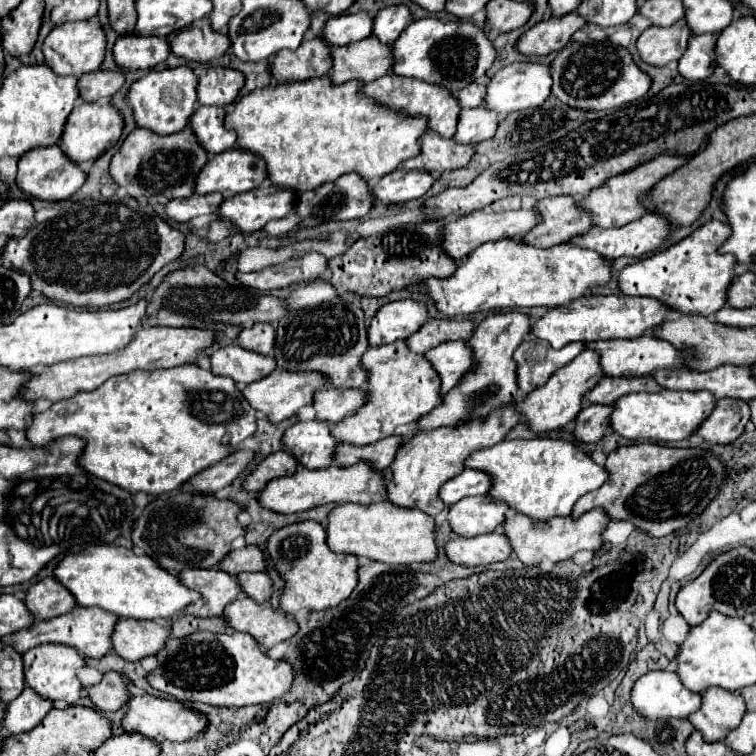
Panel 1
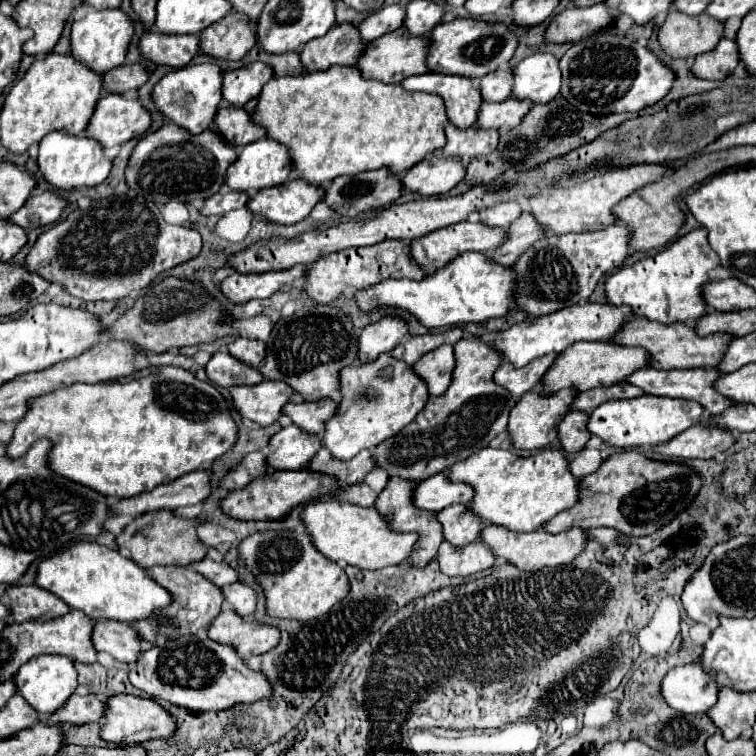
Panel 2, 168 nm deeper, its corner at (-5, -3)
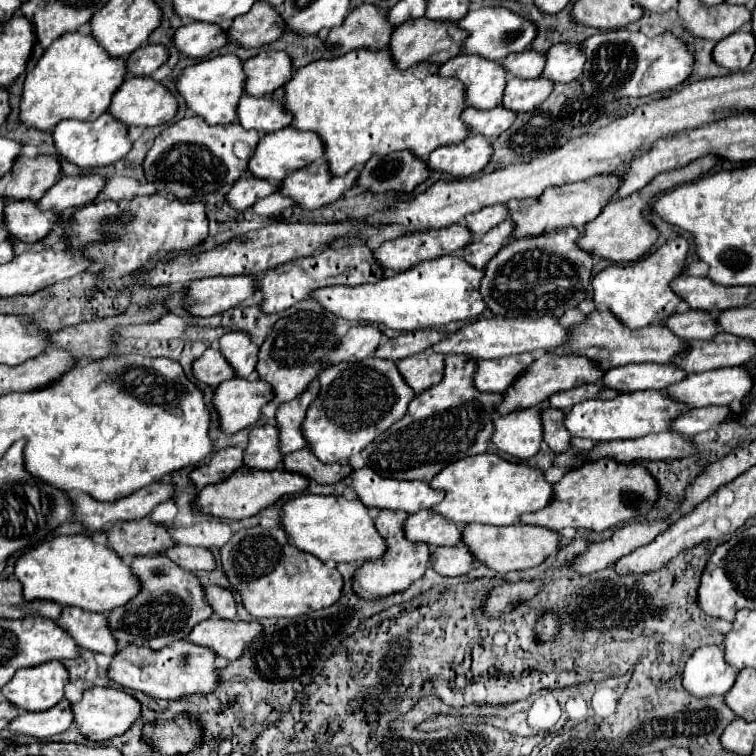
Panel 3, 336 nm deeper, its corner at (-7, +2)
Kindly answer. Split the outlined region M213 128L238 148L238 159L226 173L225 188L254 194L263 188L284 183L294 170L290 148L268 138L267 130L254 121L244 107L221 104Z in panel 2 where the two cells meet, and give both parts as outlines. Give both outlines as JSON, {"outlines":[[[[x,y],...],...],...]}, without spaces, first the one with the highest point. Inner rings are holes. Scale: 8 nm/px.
{"outlines":[[[[225,103],[217,111],[213,128],[238,149],[268,137],[267,130],[244,107]]],[[[266,137],[238,149],[238,159],[226,173],[225,188],[254,194],[263,188],[284,183],[292,170],[294,166],[290,148]]]]}

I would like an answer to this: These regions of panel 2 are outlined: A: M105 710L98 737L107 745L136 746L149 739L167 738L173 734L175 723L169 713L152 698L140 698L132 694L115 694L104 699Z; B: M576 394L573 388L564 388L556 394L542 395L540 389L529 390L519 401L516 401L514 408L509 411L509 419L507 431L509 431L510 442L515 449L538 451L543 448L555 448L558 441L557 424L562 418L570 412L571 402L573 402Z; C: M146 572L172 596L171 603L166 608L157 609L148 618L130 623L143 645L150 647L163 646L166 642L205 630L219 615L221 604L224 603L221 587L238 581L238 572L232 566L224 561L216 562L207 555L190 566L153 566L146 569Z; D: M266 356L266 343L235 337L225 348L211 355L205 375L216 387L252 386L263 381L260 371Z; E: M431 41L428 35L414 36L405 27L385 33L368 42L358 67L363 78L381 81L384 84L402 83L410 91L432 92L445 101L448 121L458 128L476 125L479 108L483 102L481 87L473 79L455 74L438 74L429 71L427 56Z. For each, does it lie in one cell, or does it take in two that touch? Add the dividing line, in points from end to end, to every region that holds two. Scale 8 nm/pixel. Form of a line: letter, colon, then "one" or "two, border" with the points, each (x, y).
A: one
B: one
C: two, border (190, 564), (197, 572), (201, 573), (220, 589)
D: two, border (225, 348), (238, 361), (251, 368), (259, 369)
E: two, border (430, 71), (409, 75), (402, 82)

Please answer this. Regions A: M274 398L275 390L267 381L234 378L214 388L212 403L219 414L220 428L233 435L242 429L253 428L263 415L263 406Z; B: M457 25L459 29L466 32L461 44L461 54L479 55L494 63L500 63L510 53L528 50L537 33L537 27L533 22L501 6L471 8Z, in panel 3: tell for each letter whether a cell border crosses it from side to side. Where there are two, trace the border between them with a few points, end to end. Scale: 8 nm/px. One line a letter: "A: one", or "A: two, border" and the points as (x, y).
A: one
B: one

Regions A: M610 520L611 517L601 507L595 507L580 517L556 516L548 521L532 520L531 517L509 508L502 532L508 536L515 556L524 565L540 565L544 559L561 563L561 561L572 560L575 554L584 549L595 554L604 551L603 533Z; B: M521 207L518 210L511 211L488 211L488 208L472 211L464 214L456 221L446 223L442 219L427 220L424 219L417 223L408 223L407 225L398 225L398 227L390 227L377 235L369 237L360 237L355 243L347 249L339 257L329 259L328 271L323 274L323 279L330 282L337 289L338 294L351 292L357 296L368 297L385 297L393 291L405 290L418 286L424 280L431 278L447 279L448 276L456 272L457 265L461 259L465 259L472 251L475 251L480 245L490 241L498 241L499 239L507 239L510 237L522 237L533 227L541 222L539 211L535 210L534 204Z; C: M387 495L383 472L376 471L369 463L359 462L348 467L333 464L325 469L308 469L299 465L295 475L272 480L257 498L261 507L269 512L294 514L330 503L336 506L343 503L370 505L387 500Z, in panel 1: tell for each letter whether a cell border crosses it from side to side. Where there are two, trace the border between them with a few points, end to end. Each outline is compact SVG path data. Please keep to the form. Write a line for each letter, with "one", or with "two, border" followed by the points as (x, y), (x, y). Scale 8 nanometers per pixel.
A: one
B: two, border (447, 223), (443, 227), (442, 246), (458, 262)
C: one

